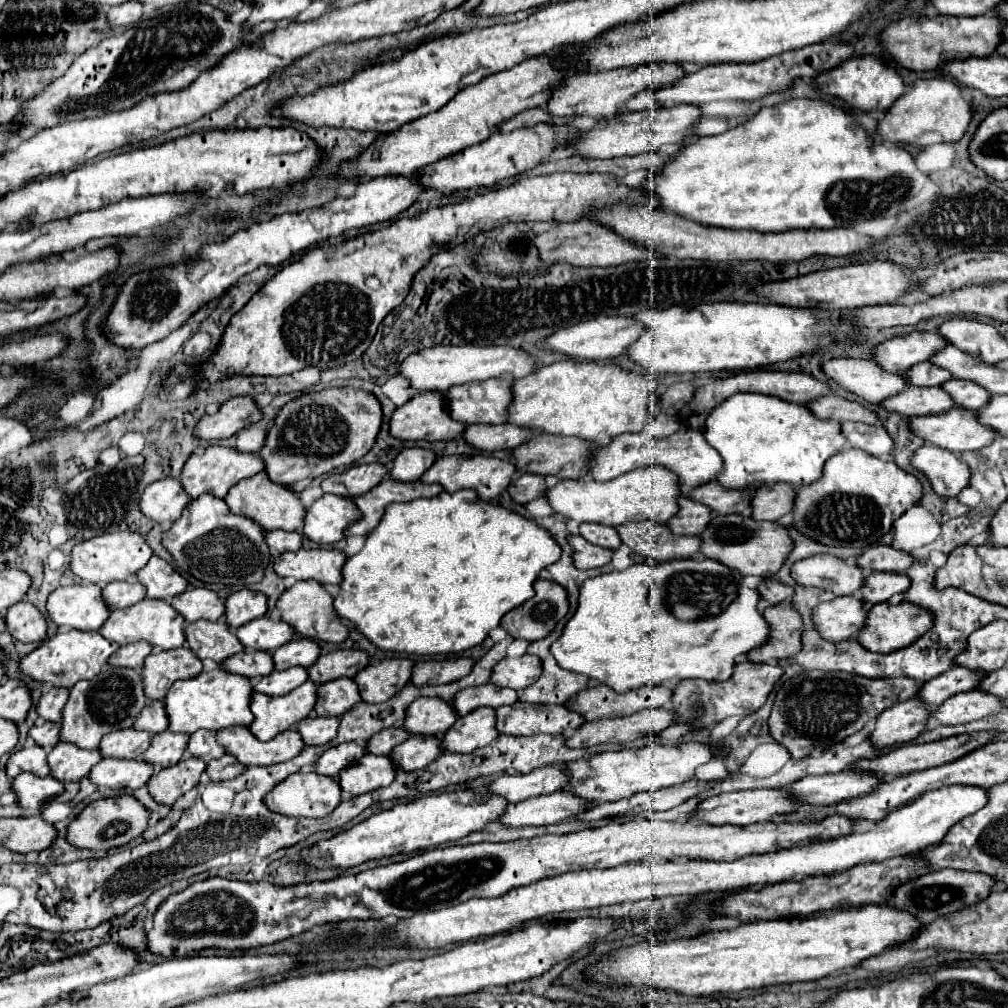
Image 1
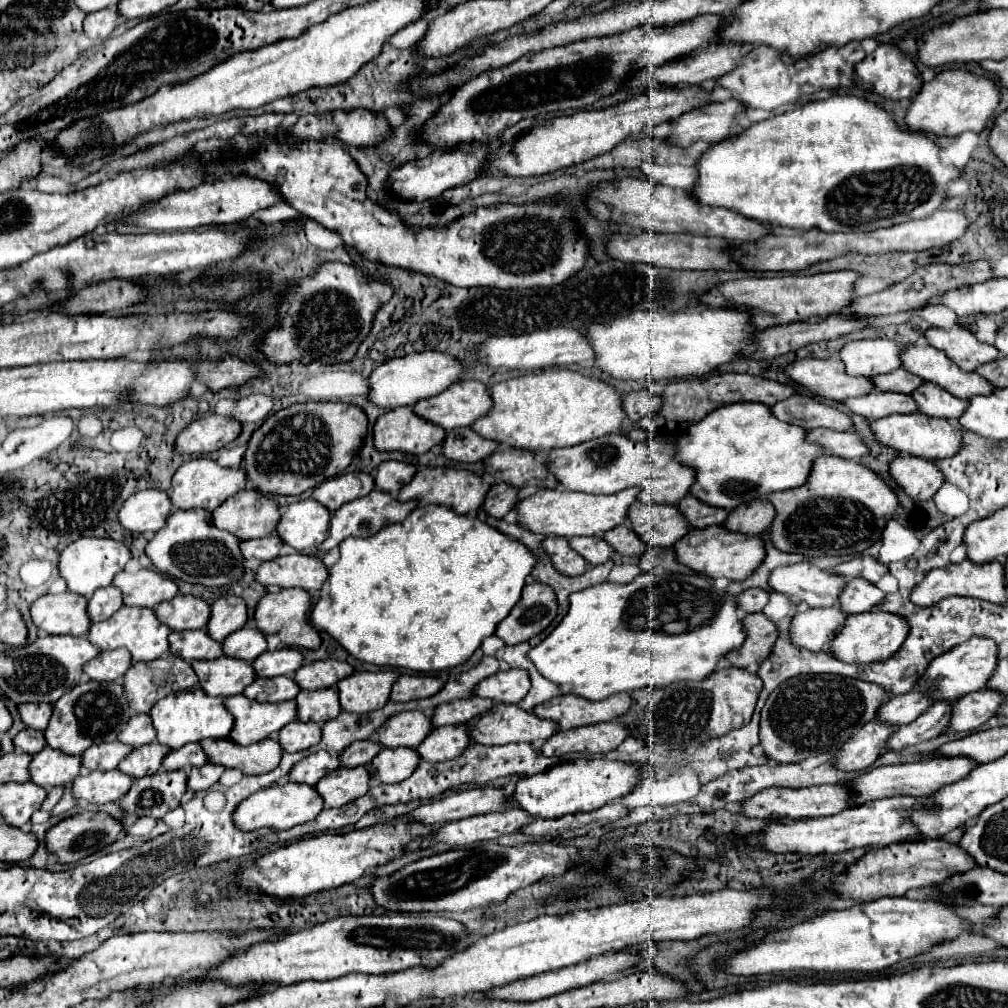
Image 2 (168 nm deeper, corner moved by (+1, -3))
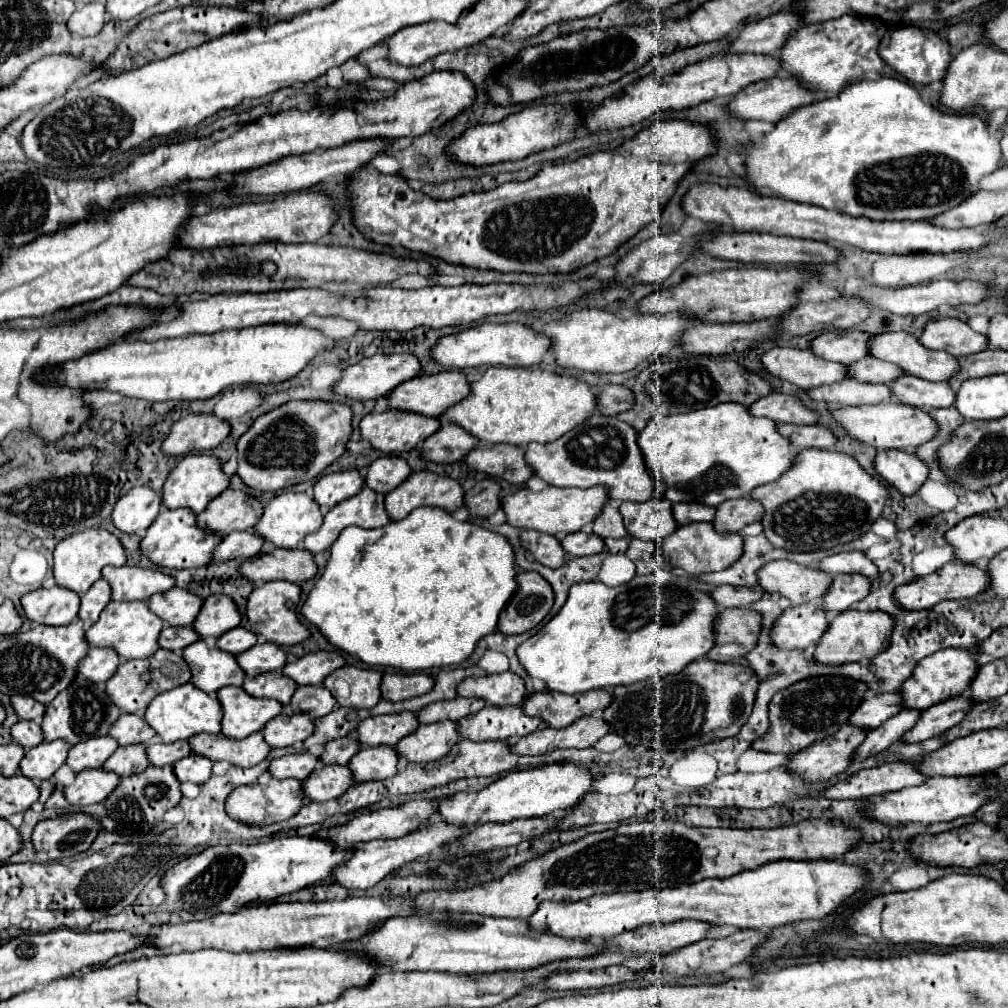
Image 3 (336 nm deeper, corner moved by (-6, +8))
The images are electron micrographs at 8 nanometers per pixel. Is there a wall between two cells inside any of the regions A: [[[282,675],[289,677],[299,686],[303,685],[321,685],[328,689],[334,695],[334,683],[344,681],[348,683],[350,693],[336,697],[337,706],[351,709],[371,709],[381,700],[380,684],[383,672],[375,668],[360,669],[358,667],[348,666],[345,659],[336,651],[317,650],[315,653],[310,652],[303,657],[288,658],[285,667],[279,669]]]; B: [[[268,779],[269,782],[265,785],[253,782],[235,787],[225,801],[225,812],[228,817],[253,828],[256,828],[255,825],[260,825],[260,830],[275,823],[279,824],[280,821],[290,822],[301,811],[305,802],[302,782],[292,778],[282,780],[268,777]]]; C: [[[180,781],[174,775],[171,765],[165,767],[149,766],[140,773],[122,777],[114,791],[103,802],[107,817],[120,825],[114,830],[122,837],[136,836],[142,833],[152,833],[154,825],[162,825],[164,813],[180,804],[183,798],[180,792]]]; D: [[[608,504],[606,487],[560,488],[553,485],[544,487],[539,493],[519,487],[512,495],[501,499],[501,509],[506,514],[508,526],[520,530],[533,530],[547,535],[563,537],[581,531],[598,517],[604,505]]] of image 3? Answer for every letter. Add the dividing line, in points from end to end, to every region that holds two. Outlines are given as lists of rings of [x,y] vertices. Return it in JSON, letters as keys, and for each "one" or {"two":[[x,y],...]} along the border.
{"A":{"two":[[345,666],[340,666],[330,672],[321,683]]},"B":"one","C":"one","D":"one"}

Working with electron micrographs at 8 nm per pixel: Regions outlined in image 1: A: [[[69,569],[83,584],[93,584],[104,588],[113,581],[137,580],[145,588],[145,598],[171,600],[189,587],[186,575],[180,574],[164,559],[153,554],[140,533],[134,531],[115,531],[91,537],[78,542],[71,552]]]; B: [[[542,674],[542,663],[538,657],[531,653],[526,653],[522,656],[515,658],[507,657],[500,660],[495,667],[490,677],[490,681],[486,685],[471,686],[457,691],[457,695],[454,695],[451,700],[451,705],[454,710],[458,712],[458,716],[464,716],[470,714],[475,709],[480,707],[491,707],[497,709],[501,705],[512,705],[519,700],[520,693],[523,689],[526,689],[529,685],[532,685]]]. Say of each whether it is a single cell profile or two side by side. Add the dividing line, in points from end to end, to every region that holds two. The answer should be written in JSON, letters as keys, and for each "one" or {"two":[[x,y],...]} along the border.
{"A":{"two":[[152,553],[134,575],[134,578]]},"B":{"two":[[489,683],[495,686],[512,688],[519,693]]}}

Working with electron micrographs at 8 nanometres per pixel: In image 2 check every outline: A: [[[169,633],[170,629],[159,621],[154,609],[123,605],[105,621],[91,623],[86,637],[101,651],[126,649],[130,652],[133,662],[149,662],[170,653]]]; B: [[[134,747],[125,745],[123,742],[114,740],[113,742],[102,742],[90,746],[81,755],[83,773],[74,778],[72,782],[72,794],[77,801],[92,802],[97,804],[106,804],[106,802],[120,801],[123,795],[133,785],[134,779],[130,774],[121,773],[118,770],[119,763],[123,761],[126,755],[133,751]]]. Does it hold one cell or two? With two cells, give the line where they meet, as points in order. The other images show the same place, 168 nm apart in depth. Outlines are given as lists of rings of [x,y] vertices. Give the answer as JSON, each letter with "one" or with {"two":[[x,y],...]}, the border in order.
{"A":"one","B":{"two":[[117,768],[100,769],[83,770]]}}

